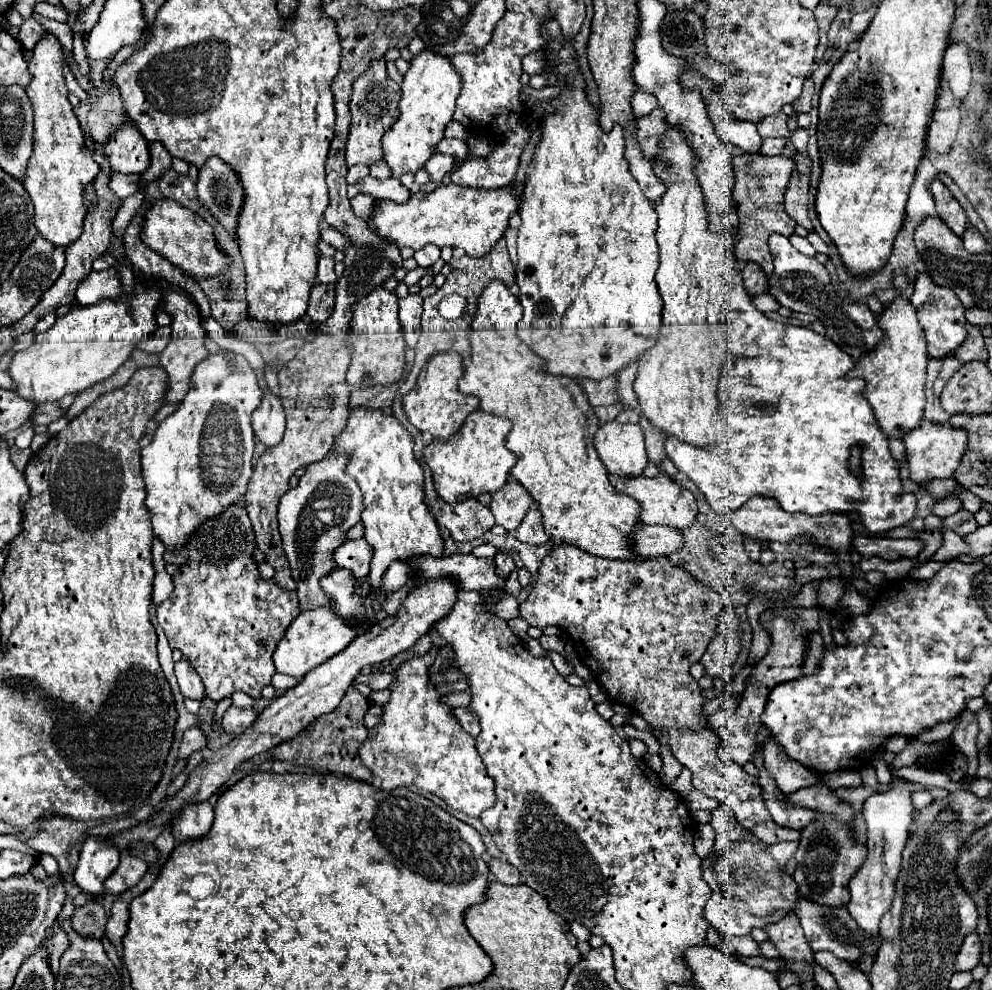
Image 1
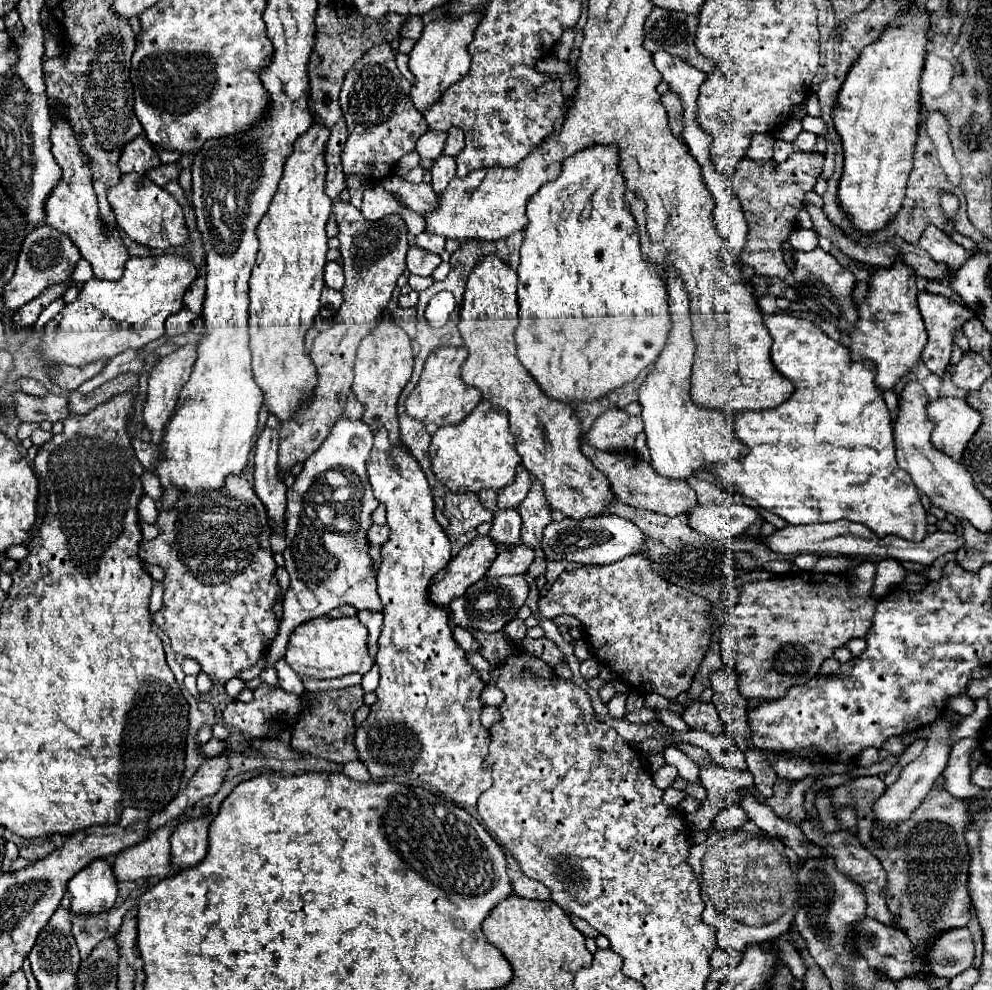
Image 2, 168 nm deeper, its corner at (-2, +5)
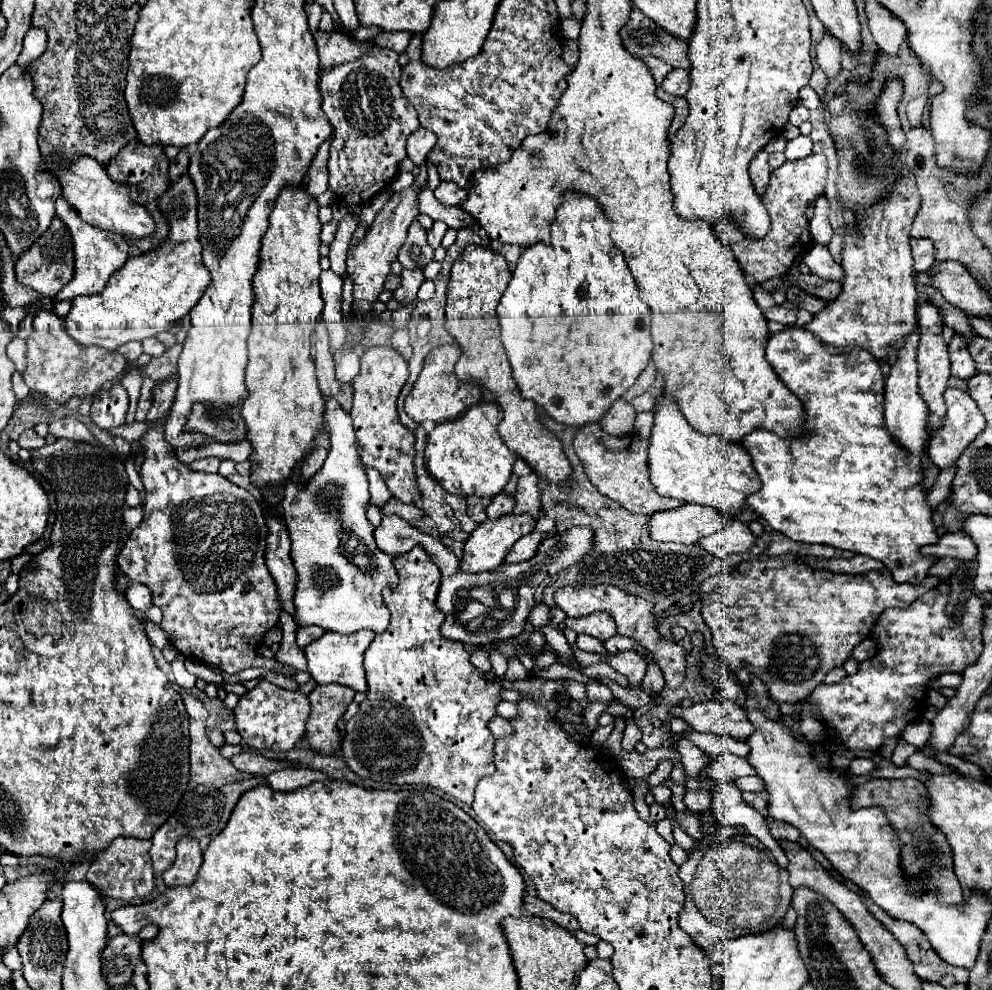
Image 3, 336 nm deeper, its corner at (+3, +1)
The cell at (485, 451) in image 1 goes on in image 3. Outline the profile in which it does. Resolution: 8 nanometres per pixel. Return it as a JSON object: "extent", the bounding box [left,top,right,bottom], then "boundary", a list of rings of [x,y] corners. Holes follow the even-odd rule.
{"extent":[426,402,516,496],"boundary":[[[480,402],[468,408],[460,418],[436,424],[426,444],[426,468],[432,478],[456,496],[488,496],[500,494],[510,480],[516,456],[498,436],[500,410],[496,404]]]}

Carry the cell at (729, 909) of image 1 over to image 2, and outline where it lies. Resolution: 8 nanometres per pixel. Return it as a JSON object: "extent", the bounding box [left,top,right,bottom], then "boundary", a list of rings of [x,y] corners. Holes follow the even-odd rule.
{"extent":[701,894,791,954],"boundary":[[[701,894],[701,898],[705,902],[701,920],[717,930],[717,944],[729,954],[741,954],[743,948],[751,942],[775,940],[791,928],[791,916],[777,918],[777,922],[767,926],[749,926],[745,922],[737,922],[737,918],[729,918],[729,914],[721,914],[721,910],[709,902],[709,894]]]}

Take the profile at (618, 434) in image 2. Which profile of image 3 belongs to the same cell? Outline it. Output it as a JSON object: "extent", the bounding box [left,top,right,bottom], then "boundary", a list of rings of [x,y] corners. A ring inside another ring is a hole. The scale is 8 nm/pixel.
{"extent":[600,400,636,438],"boundary":[[[616,400],[610,410],[604,414],[604,418],[600,418],[600,426],[606,434],[620,438],[620,436],[628,436],[634,432],[634,420],[636,420],[636,412],[630,406],[630,402],[626,400]]]}

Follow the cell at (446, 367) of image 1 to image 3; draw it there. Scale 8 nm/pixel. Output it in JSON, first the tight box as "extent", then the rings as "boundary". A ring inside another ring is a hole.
{"extent":[406,344,482,424],"boundary":[[[446,344],[446,346],[438,346],[434,348],[426,360],[424,360],[424,368],[414,384],[414,388],[410,390],[410,394],[406,396],[406,414],[416,420],[418,424],[424,420],[432,420],[432,422],[444,422],[444,420],[454,420],[458,418],[458,414],[464,414],[468,408],[472,408],[476,402],[480,402],[482,394],[478,386],[462,386],[462,382],[456,378],[454,374],[454,364],[458,362],[462,350],[454,344]]]}

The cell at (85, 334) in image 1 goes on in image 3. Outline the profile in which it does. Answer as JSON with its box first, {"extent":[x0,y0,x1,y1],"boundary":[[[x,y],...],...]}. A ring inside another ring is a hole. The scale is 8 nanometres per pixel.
{"extent":[64,174,210,352],"boundary":[[[184,174],[176,184],[172,184],[166,194],[160,198],[160,210],[166,214],[170,224],[170,238],[158,250],[148,252],[144,256],[132,256],[126,264],[112,274],[106,288],[96,296],[76,296],[72,300],[72,310],[64,318],[64,326],[70,338],[74,338],[82,346],[100,346],[110,352],[118,350],[122,344],[132,340],[146,340],[160,332],[168,332],[178,320],[182,320],[204,294],[210,274],[202,264],[202,246],[198,242],[198,220],[196,220],[196,190],[192,180]]]}

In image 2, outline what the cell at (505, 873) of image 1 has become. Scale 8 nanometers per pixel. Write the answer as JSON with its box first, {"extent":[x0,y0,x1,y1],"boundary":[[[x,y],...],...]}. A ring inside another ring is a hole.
{"extent":[513,876,549,902],"boundary":[[[519,876],[513,880],[513,890],[517,896],[525,898],[525,900],[541,900],[547,902],[549,900],[549,890],[545,890],[545,886],[537,880],[531,880],[527,876]]]}

